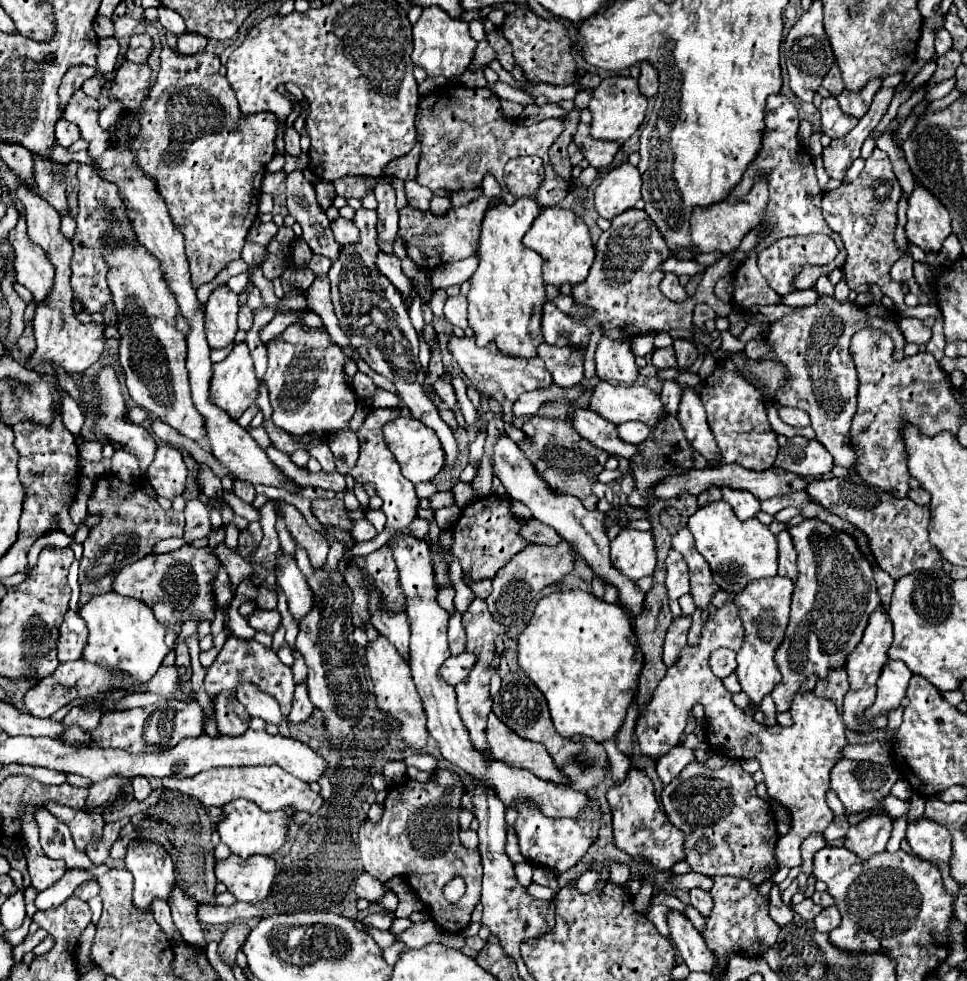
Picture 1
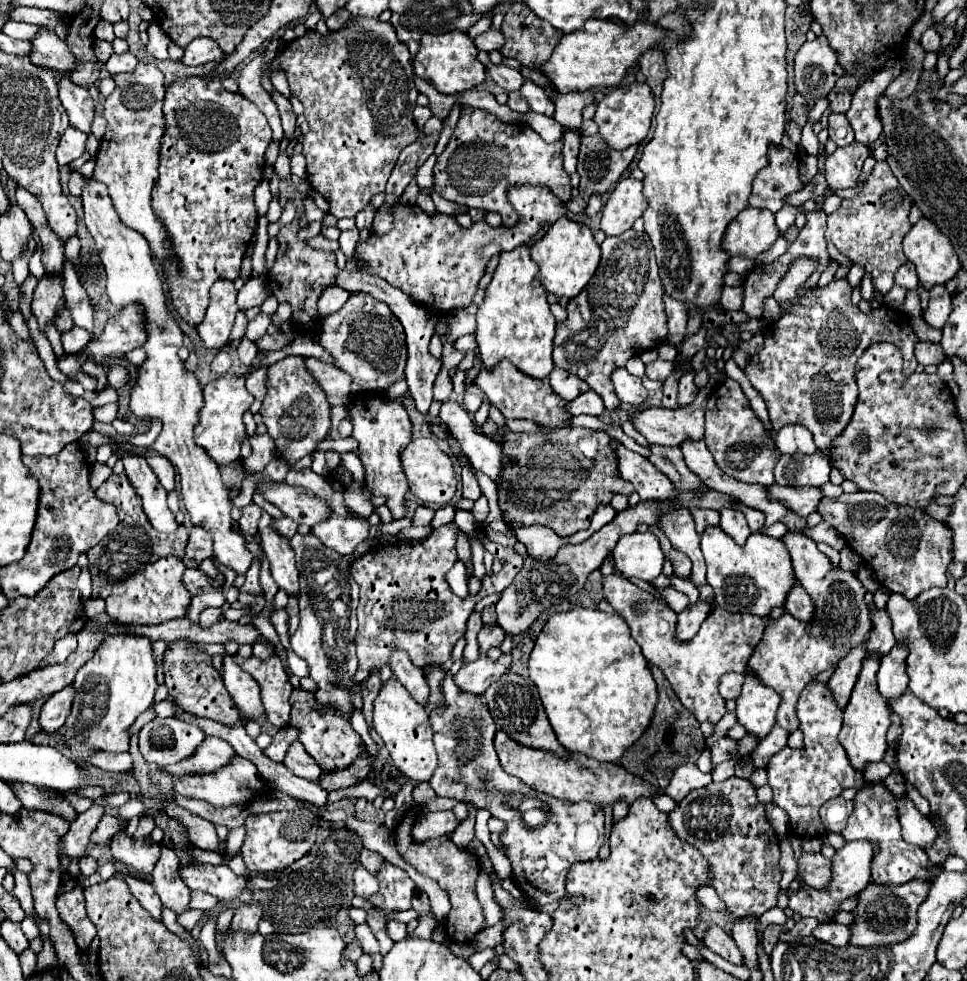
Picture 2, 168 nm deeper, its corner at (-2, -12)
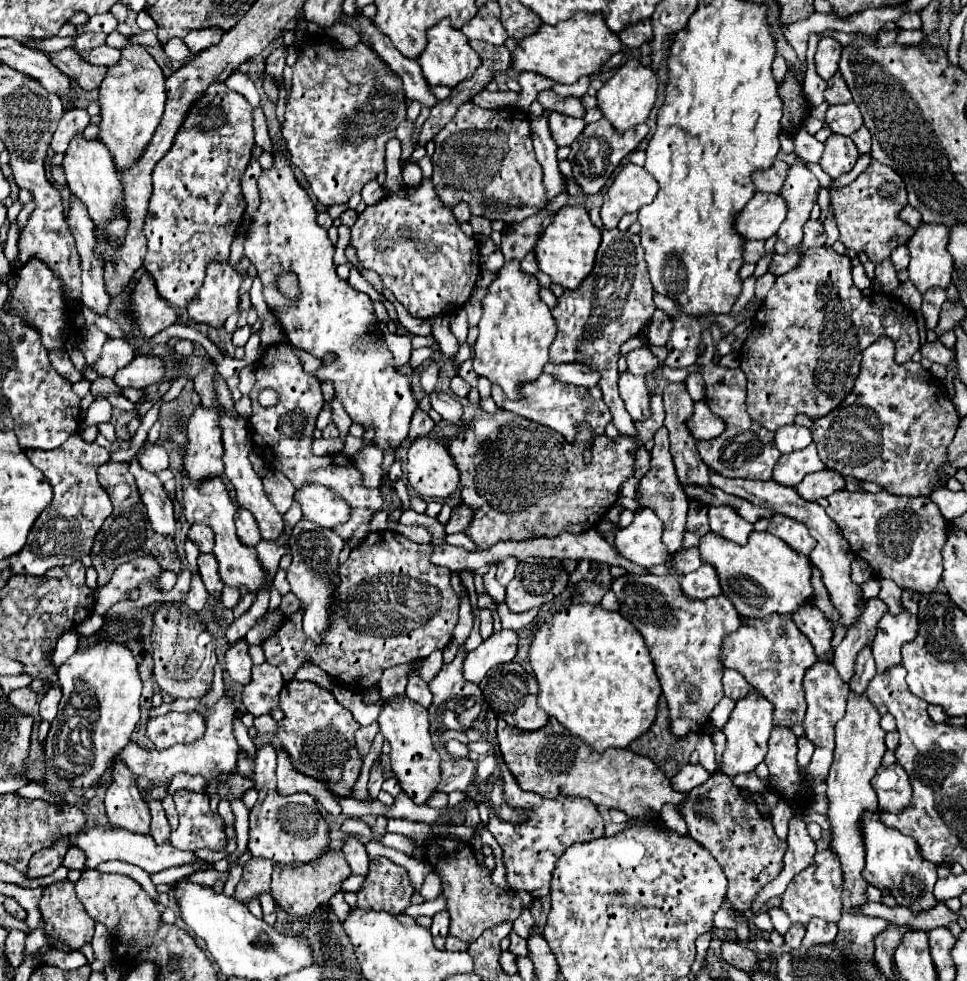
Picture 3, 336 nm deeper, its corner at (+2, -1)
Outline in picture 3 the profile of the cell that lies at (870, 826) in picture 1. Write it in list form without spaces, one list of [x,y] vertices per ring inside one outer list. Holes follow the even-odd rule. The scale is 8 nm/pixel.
[[[830,849],[820,851],[814,855],[814,861],[800,871],[788,885],[788,889],[782,893],[780,909],[784,909],[792,923],[808,925],[812,917],[820,917],[824,921],[838,923],[842,917],[842,871],[838,869],[838,857],[830,853]]]

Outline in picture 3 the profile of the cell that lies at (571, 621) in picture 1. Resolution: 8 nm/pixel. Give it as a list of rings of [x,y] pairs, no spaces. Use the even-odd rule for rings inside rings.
[[[574,605],[568,613],[556,613],[552,621],[542,625],[534,635],[530,665],[540,687],[538,705],[596,751],[628,747],[634,739],[644,735],[656,719],[662,691],[654,663],[640,631],[618,611],[606,611],[600,605]]]

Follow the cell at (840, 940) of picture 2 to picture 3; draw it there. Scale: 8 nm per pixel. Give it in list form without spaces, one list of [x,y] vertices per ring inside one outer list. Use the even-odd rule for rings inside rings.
[[[814,919],[810,921],[810,925],[806,927],[806,935],[802,939],[802,945],[806,949],[810,949],[812,945],[828,945],[836,939],[836,923],[826,923],[826,921],[820,921],[820,919]]]

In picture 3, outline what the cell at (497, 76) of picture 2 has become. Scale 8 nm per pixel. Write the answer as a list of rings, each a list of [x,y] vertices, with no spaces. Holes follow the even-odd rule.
[[[520,73],[518,75],[518,81],[522,85],[522,91],[518,95],[516,107],[522,109],[524,113],[528,111],[530,103],[538,99],[538,93],[548,91],[548,89],[552,89],[556,85],[556,81],[550,81],[550,79],[542,77],[542,75],[538,75],[538,73]]]

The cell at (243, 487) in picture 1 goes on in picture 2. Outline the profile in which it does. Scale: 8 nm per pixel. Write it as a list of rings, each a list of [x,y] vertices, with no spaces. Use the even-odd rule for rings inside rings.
[[[254,502],[242,508],[242,518],[240,518],[238,524],[240,524],[240,530],[244,532],[244,536],[246,536],[248,540],[252,540],[252,536],[258,532],[260,516],[262,516],[262,510],[260,510],[260,506],[256,506]]]

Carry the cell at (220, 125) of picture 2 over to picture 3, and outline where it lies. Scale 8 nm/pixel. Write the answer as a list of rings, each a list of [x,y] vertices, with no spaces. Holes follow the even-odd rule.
[[[214,83],[194,105],[194,109],[190,109],[172,149],[154,167],[154,191],[144,221],[144,235],[148,239],[144,269],[154,275],[158,293],[176,309],[186,309],[186,305],[194,299],[194,293],[202,285],[204,269],[210,261],[228,261],[230,257],[230,243],[236,237],[236,229],[240,227],[246,209],[240,177],[252,157],[252,145],[254,131],[250,103],[240,93],[226,89],[224,83]]]

